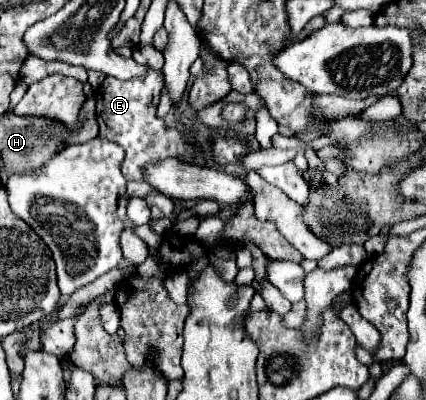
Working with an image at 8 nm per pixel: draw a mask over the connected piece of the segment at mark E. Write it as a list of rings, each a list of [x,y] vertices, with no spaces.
[[[148,67],[146,77],[120,81],[106,77],[96,89],[96,119],[100,125],[100,135],[122,145],[126,159],[122,163],[122,173],[128,181],[142,181],[142,167],[148,161],[188,155],[192,149],[182,141],[182,135],[176,129],[168,129],[162,119],[156,117],[156,107],[162,91],[162,73]]]

